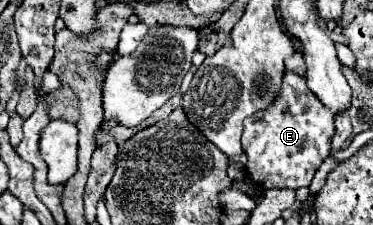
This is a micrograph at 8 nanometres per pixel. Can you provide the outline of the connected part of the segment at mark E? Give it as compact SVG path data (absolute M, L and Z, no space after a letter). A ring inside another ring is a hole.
M286 70L286 76L282 80L282 92L276 98L276 102L268 110L260 110L244 120L244 134L242 134L242 148L248 154L246 172L250 178L264 188L302 188L310 186L316 170L324 162L324 158L330 154L330 140L334 134L334 116L328 116L328 108L312 96L312 90L306 86L306 80L302 76L296 76L294 72Z

